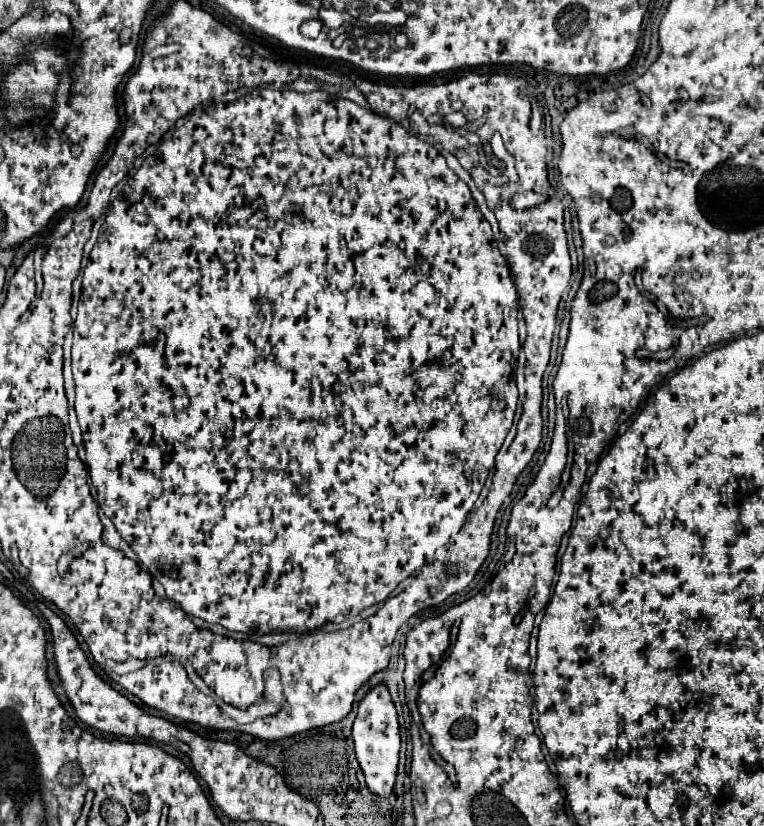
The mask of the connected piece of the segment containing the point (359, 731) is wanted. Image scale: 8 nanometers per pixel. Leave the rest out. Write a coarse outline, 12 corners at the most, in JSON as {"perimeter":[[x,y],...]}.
{"perimeter":[[386,686],[372,688],[352,726],[366,786],[390,796],[400,730]]}

